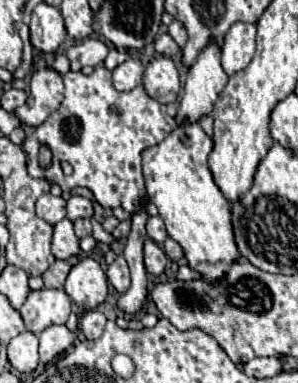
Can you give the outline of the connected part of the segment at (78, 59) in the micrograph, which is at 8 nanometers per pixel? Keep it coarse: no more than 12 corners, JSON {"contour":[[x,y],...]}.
{"contour":[[100,39],[76,43],[66,51],[72,71],[102,65],[108,47]]}

